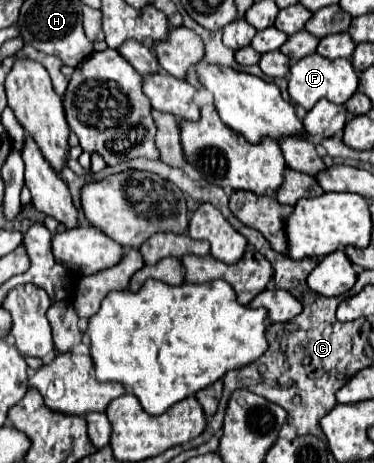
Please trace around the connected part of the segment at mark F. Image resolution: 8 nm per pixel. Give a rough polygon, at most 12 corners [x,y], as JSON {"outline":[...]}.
{"outline":[[319,53],[291,65],[289,95],[309,111],[357,91],[349,59]]}

